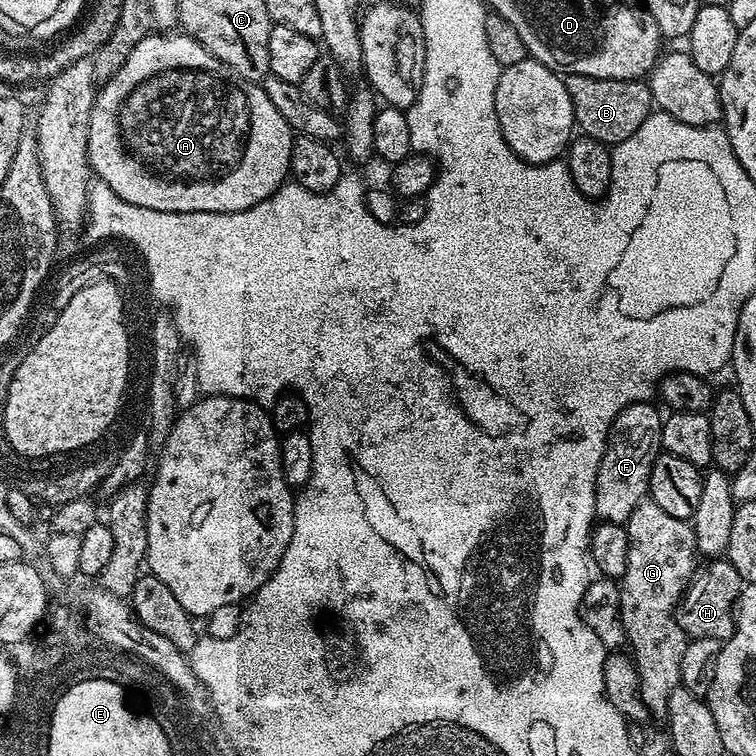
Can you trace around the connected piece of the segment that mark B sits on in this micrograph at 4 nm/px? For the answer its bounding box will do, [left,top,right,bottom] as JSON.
[564,74,654,146]

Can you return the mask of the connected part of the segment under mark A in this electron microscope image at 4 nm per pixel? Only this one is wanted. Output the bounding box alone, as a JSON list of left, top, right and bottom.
[88,34,294,212]

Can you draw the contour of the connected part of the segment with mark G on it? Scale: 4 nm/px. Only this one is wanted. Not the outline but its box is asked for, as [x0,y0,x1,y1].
[620,498,698,717]

